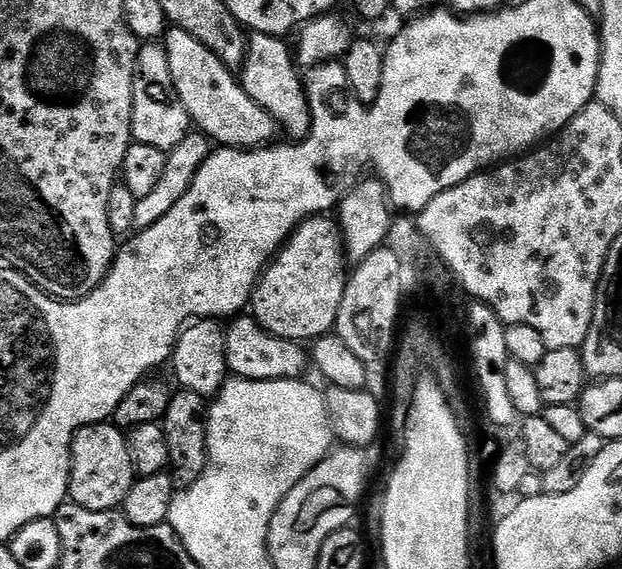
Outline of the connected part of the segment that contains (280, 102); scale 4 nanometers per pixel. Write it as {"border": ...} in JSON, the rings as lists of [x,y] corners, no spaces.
{"border":[[[253,32],[248,39],[246,57],[242,60],[240,82],[248,93],[248,97],[252,97],[256,105],[263,107],[273,117],[279,128],[290,134],[287,136],[291,140],[301,141],[310,136],[312,103],[307,96],[303,76],[296,66],[291,44],[289,47],[286,42],[285,38],[277,35]]]}

